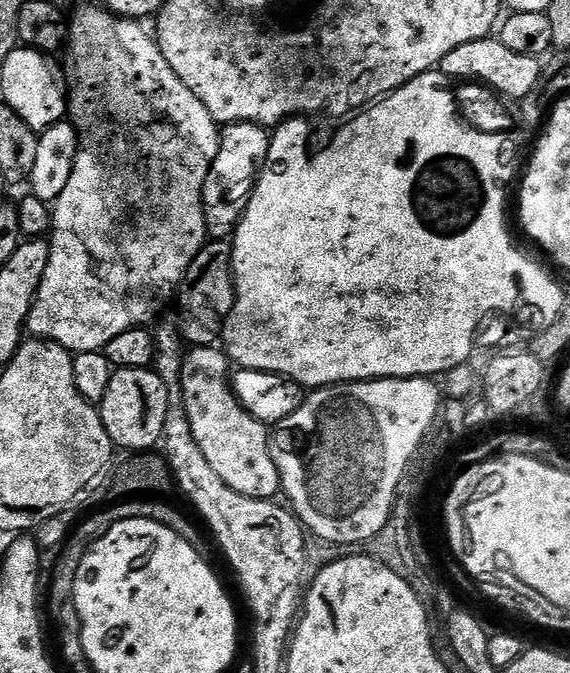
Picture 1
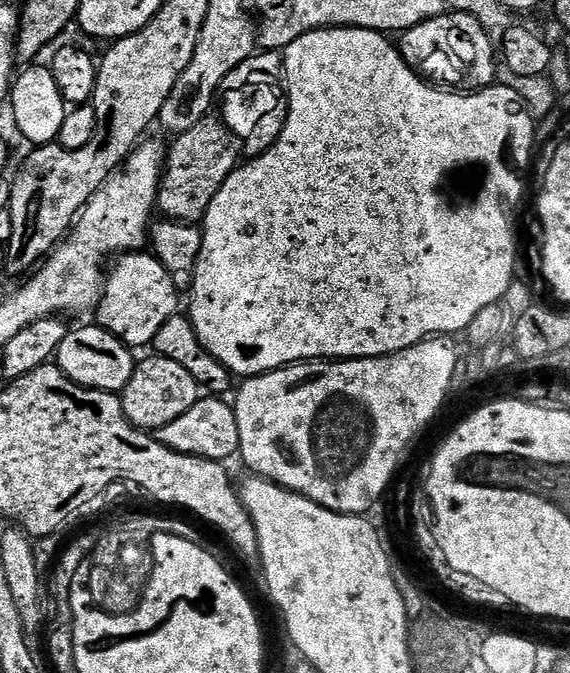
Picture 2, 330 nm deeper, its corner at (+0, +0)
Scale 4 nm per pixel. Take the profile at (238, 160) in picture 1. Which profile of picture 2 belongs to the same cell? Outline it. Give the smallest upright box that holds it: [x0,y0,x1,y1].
[222,51,288,157]

